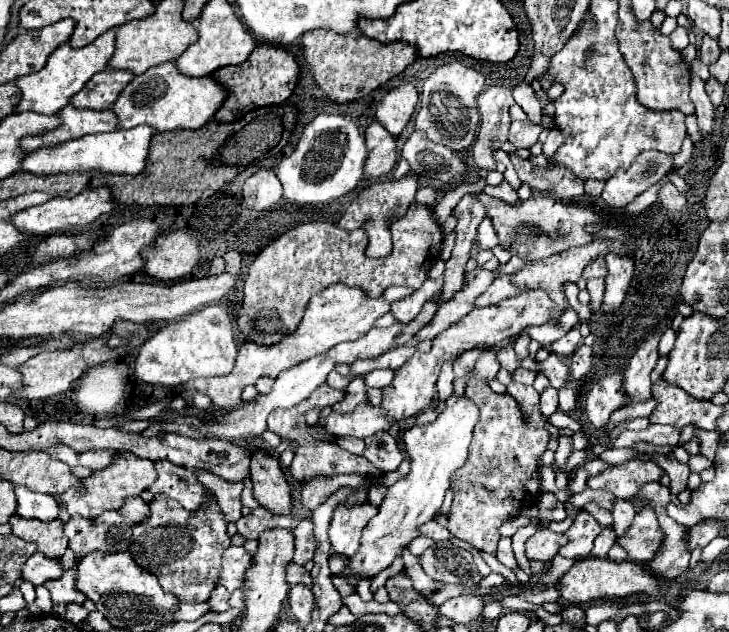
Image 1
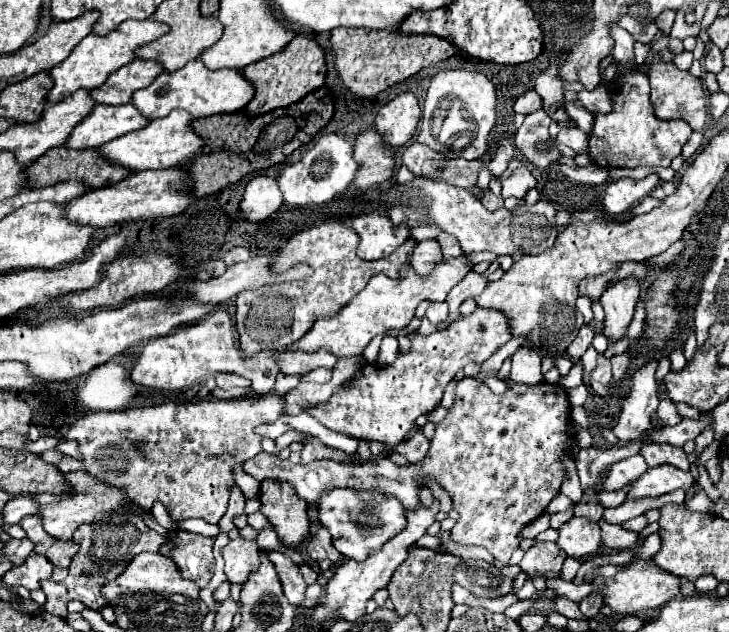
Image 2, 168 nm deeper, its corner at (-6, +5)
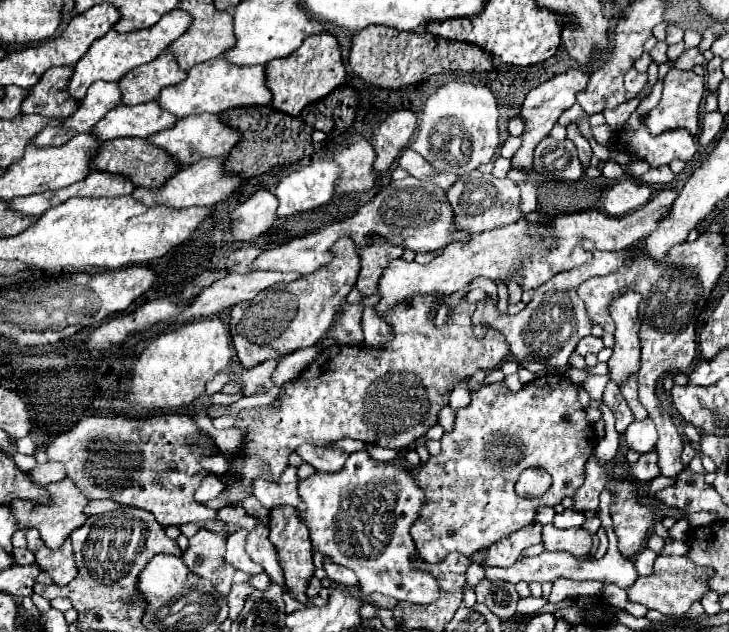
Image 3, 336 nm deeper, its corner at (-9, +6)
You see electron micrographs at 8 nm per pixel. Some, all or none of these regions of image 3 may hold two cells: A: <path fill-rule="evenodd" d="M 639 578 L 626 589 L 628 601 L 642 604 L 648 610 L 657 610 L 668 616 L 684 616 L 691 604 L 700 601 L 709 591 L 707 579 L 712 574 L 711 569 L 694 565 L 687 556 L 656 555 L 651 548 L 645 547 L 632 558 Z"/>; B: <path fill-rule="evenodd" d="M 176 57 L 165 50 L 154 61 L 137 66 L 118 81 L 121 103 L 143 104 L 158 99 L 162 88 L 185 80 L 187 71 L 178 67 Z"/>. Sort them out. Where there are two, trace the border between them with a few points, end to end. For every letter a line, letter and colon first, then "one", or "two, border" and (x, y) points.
A: two, border (657, 555), (653, 559), (652, 569), (647, 574), (639, 575)
B: one

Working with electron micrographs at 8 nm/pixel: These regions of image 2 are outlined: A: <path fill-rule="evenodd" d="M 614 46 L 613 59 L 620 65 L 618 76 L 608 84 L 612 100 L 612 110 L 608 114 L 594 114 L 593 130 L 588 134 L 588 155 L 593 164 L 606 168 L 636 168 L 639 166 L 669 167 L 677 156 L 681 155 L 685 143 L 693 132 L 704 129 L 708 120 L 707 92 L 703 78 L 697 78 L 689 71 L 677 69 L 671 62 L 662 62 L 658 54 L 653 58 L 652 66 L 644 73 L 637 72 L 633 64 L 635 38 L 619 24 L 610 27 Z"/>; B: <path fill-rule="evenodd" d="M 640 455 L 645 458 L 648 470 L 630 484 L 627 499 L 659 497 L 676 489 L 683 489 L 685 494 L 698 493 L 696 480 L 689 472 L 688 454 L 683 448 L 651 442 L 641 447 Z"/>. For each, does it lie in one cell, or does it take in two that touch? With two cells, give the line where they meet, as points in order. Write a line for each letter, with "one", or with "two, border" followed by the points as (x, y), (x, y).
A: two, border (647, 71), (649, 101), (654, 114), (663, 120), (682, 119), (693, 131)
B: two, border (648, 468), (671, 464), (688, 472)

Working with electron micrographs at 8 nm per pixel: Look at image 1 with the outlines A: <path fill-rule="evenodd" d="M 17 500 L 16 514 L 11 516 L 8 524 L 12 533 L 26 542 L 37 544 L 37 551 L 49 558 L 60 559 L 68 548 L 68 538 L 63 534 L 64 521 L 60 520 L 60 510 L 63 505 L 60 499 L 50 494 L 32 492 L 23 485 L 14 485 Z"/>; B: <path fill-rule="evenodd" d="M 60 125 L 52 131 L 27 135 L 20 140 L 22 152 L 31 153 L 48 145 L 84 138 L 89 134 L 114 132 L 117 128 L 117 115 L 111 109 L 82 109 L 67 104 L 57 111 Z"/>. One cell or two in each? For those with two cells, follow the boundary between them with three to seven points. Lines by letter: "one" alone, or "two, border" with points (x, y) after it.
A: two, border (16, 514), (43, 521), (58, 518)
B: one

